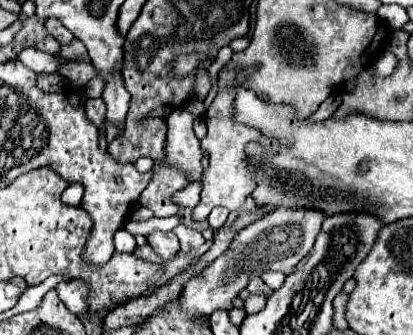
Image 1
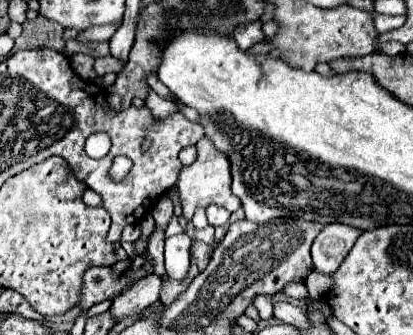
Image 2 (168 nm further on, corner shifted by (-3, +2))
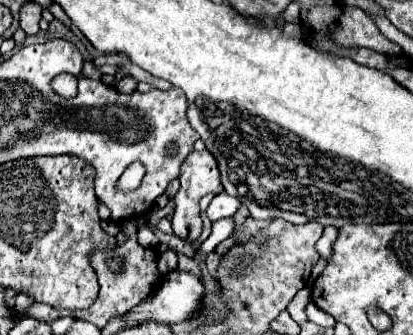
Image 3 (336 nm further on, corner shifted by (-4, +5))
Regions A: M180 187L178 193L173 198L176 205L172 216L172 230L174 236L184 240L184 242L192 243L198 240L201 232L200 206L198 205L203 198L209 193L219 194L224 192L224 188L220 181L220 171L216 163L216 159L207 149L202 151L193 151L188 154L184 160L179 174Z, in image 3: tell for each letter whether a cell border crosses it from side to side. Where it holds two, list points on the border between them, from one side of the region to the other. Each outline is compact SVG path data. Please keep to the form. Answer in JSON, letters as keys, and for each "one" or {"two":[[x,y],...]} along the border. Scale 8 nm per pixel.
{"A":"one"}

